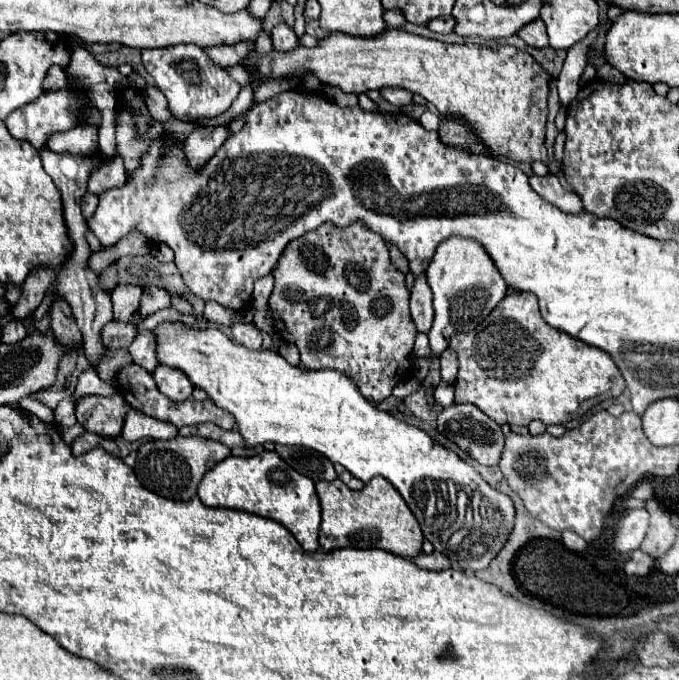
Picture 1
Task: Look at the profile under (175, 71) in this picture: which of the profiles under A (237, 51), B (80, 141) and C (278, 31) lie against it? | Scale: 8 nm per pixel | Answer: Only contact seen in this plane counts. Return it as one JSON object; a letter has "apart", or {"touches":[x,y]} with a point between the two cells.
{"A":{"touches":[213,61]},"B":"apart","C":"apart"}

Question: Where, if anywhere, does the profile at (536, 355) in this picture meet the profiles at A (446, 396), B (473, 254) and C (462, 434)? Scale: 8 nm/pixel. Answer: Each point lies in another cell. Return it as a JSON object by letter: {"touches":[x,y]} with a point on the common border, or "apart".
{"A":{"touches":[454,392]},"B":{"touches":[480,323]},"C":{"touches":[480,410]}}

